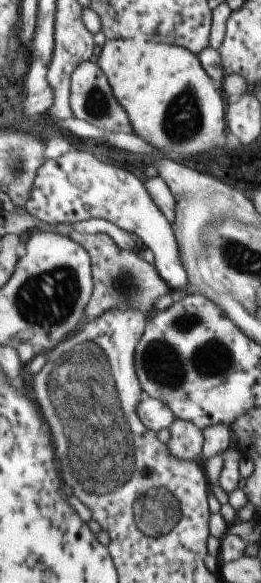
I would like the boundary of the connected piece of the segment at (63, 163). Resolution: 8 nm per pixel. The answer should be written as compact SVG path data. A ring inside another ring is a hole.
M80 150L64 152L57 158L46 159L46 161L37 168L37 172L35 172L35 180L33 180L31 190L29 190L29 194L27 194L27 202L25 202L24 208L27 214L50 225L59 223L71 224L91 218L103 218L103 220L118 226L125 232L135 234L135 236L141 240L145 248L149 248L149 250L152 251L154 256L154 269L164 280L169 291L182 293L185 286L187 286L188 276L185 274L183 264L181 264L175 236L173 236L173 232L171 232L167 218L165 218L163 212L153 204L153 200L151 200L151 197L147 194L144 184L141 183L134 174L115 166L111 161L103 163L92 154Z

